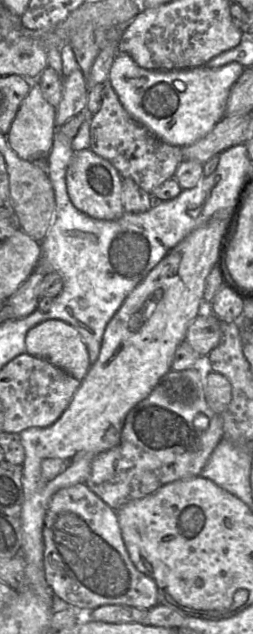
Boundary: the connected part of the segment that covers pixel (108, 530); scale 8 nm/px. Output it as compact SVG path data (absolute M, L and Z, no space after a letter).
M85 483L62 488L52 496L44 518L43 566L53 594L74 608L93 610L103 605L120 604L149 610L158 604L155 581L135 567L127 552L117 512Z

